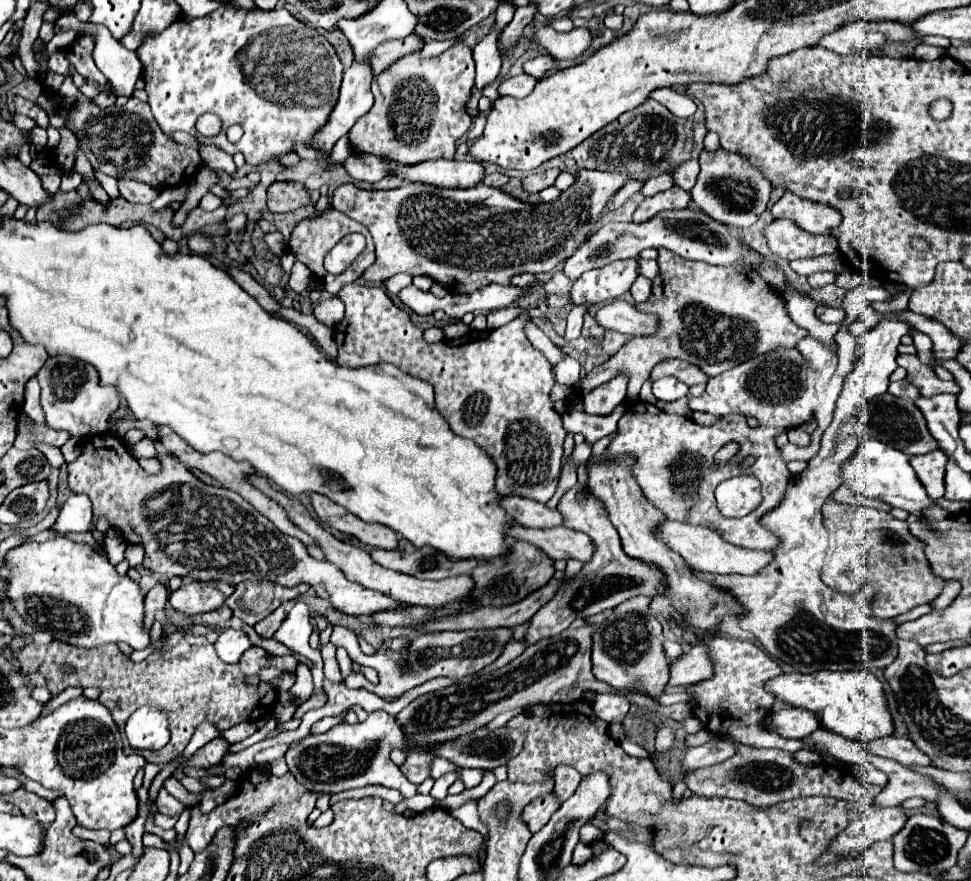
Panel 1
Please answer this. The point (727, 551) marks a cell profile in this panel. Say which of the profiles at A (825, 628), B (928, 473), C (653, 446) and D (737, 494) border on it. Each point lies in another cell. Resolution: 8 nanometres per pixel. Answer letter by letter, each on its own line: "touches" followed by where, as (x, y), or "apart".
A: touches (738, 574)
B: apart
C: touches (720, 535)
D: apart

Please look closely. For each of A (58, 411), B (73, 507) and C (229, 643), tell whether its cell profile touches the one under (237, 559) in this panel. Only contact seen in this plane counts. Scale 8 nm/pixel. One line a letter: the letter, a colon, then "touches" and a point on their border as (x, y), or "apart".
A: touches (97, 434)
B: touches (91, 503)
C: apart

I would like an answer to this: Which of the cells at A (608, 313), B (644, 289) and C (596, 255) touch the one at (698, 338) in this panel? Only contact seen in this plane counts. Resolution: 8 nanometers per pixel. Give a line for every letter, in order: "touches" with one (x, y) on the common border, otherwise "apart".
A: touches (648, 312)
B: touches (648, 295)
C: touches (707, 262)

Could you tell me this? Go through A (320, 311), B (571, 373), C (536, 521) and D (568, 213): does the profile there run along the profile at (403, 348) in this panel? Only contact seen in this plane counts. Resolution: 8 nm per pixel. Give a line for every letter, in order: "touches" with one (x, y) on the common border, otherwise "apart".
A: touches (344, 310)
B: touches (552, 373)
C: touches (525, 497)
D: touches (374, 284)

